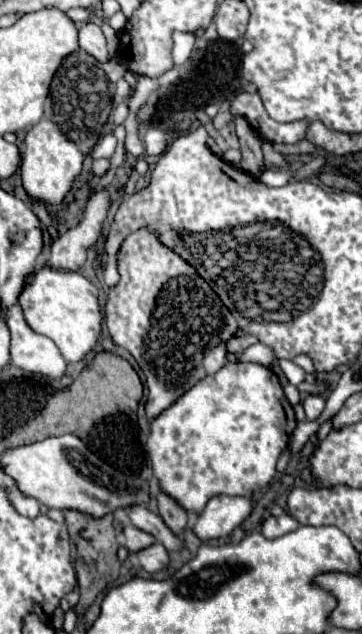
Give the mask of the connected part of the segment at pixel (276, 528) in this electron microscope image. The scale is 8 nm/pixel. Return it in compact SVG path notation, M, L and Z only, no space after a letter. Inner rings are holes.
M284 514L284 516L280 516L280 518L270 516L270 518L266 518L264 524L262 524L262 534L264 534L266 538L278 538L278 536L284 536L284 534L296 530L298 526L300 526L300 524L298 524L296 518L292 518L290 514Z

